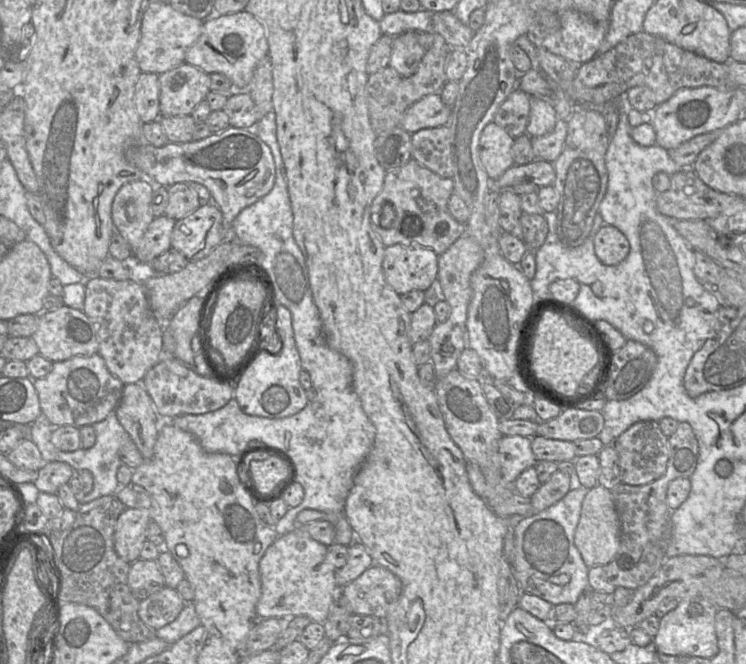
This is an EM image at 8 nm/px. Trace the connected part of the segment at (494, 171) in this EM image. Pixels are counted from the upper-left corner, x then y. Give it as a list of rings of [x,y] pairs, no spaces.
[[[491,122],[483,129],[479,141],[481,164],[491,182],[514,166],[512,146],[514,139],[504,129]]]

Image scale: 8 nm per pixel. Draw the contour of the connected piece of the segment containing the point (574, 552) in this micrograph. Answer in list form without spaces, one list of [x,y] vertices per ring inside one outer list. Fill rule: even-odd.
[[[583,486],[572,488],[557,503],[538,514],[524,516],[516,525],[515,555],[511,566],[524,593],[542,598],[554,606],[563,603],[575,605],[582,593],[589,589],[589,568],[574,543],[582,503],[589,490]],[[561,574],[569,576],[567,584],[561,586],[550,582],[551,577]]]

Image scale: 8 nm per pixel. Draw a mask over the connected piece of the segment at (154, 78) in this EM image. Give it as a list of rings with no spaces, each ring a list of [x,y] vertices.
[[[141,72],[135,86],[134,102],[143,124],[161,116],[159,96],[159,74]]]

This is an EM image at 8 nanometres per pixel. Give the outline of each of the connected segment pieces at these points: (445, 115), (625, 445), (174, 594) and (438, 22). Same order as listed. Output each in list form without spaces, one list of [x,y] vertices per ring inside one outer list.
[[[439,93],[427,95],[406,111],[399,125],[410,134],[425,128],[444,126],[449,122],[451,107],[445,105]]]
[[[640,421],[630,426],[613,443],[620,459],[622,483],[645,485],[661,477],[669,459],[669,442],[659,426],[659,421]]]
[[[165,586],[140,601],[138,615],[147,626],[158,630],[173,622],[185,604],[175,588]]]
[[[452,11],[433,13],[432,31],[436,36],[441,36],[452,49],[467,47],[474,34]]]

